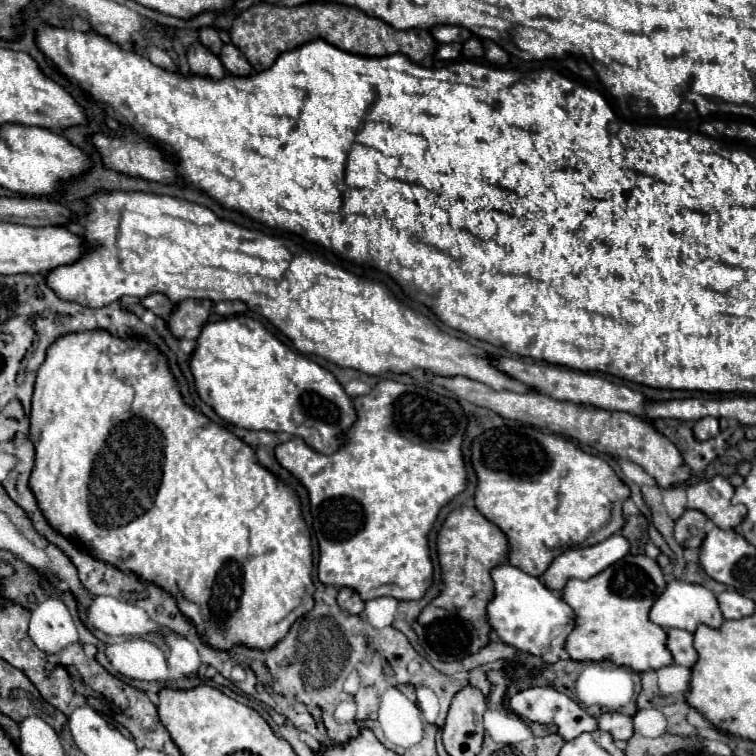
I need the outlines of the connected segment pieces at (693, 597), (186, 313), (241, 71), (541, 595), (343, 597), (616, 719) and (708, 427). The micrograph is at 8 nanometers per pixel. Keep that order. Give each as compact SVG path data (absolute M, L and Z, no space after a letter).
M676 580L668 582L664 594L654 602L650 610L650 620L662 628L682 628L688 632L696 632L696 626L700 624L706 624L716 630L724 624L724 616L720 612L714 592L710 592L700 584L688 584L688 582L676 582Z
M184 300L176 306L172 318L168 320L170 330L176 338L198 338L202 326L208 322L212 300Z
M228 44L228 46L222 48L220 60L222 60L224 68L226 68L232 76L248 76L248 74L252 72L248 60L246 60L246 58L242 56L242 52L240 52L236 46L232 46L232 44Z
M512 564L496 566L492 570L492 580L494 580L496 594L494 594L494 600L488 604L488 620L490 620L490 626L494 628L494 632L506 644L510 644L518 650L524 650L524 652L534 654L534 656L542 656L550 664L558 662L562 658L562 652L564 652L564 642L576 626L576 612L558 594L548 590L540 578L534 578L534 576L522 572L520 568L512 566Z
M342 588L340 590L338 604L340 604L340 608L348 610L350 614L360 614L364 610L364 602L360 600L360 596L352 588Z
M606 712L606 714L602 714L598 718L598 724L600 724L600 730L612 732L616 742L626 742L634 734L632 718L626 716L626 714L620 714L620 712Z
M702 418L702 420L698 420L696 424L694 424L694 434L696 434L696 438L700 438L700 442L702 440L708 440L708 438L712 438L712 436L716 436L718 434L718 420L716 418Z

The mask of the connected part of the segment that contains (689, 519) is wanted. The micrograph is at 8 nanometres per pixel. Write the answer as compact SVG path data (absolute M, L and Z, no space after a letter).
M686 510L682 518L676 520L676 528L674 528L674 534L676 534L676 542L684 548L692 548L692 550L698 550L700 548L700 542L704 540L704 526L706 526L708 518L698 512L698 510Z

